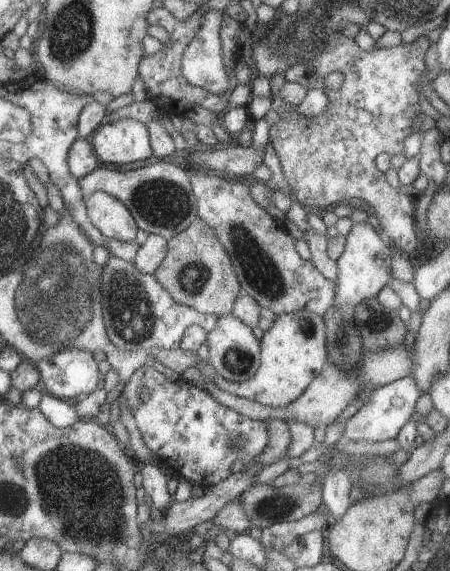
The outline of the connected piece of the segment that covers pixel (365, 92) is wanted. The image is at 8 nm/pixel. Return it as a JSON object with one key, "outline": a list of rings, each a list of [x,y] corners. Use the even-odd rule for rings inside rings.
{"outline":[[[330,33],[324,39],[326,49],[314,53],[308,61],[296,63],[284,72],[285,82],[302,85],[304,89],[320,89],[328,99],[328,107],[324,113],[316,117],[304,117],[296,113],[295,108],[286,108],[279,115],[280,119],[269,127],[269,141],[279,158],[284,181],[294,193],[294,199],[301,207],[320,208],[328,205],[352,203],[372,209],[379,220],[382,239],[386,245],[393,247],[403,255],[415,252],[420,246],[418,233],[415,232],[414,200],[408,189],[392,188],[384,178],[384,174],[375,166],[374,158],[380,152],[396,155],[403,154],[403,141],[412,133],[411,118],[421,114],[418,103],[418,83],[423,71],[418,62],[410,59],[410,45],[403,44],[390,48],[375,48],[362,51],[354,40],[341,33]],[[331,72],[339,72],[344,76],[340,89],[331,91],[324,85],[324,78]]]}

